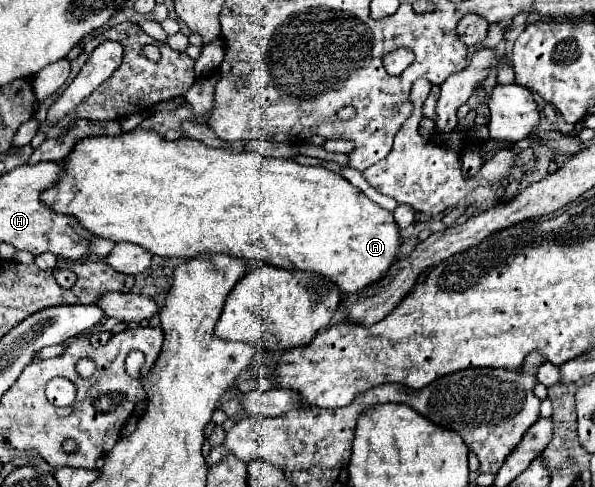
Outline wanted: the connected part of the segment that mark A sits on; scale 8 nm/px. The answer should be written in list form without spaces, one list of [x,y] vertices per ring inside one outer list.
[[[133,130],[133,132],[121,134],[119,138],[89,138],[87,142],[79,142],[79,146],[75,146],[75,154],[71,154],[71,158],[63,160],[63,164],[67,168],[67,174],[63,176],[59,186],[45,190],[41,196],[47,206],[51,206],[55,212],[71,214],[71,216],[79,218],[79,222],[87,230],[91,230],[93,234],[97,234],[101,238],[109,238],[113,242],[133,242],[133,244],[139,244],[157,256],[195,258],[195,256],[211,252],[211,254],[227,254],[227,256],[241,258],[241,260],[253,258],[253,260],[261,260],[261,262],[267,262],[267,264],[283,268],[283,270],[293,270],[293,272],[301,270],[301,272],[325,276],[333,284],[337,284],[339,290],[345,294],[359,294],[367,286],[377,284],[379,280],[383,280],[387,276],[391,264],[399,258],[401,234],[399,234],[399,226],[393,218],[393,212],[371,202],[349,180],[345,180],[337,172],[327,170],[325,166],[303,166],[303,164],[297,164],[297,162],[287,160],[287,158],[269,158],[269,156],[261,156],[257,152],[229,152],[229,150],[209,148],[203,142],[193,140],[193,138],[179,138],[175,142],[169,142],[169,140],[163,140],[153,130]]]

